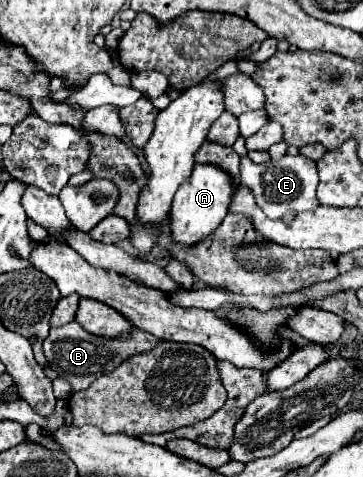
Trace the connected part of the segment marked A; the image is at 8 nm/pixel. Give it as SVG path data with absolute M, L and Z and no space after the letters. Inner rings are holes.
M195 163L191 177L177 189L171 207L171 231L173 239L181 245L191 245L201 241L215 231L221 219L227 215L227 207L233 197L233 177L223 171L219 165L211 163Z

